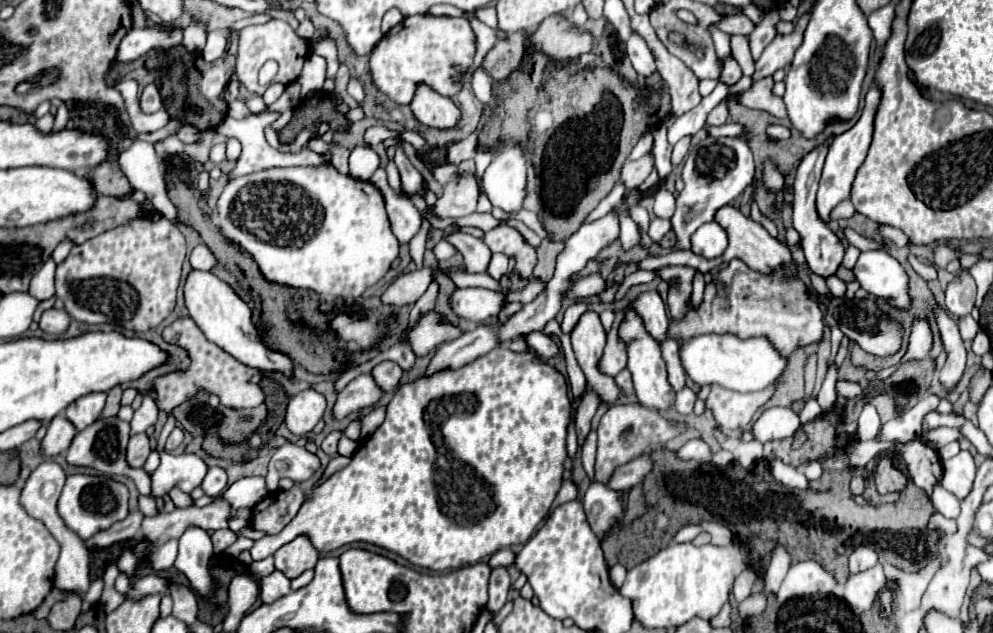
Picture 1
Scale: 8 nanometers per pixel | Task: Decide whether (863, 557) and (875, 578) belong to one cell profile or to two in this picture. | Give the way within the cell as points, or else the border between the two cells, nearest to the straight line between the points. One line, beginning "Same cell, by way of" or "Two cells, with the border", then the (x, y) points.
Two cells, with the border (850, 574), (857, 574), (861, 571), (866, 571), (867, 569), (871, 569), (871, 567), (874, 567), (875, 565), (881, 563)

